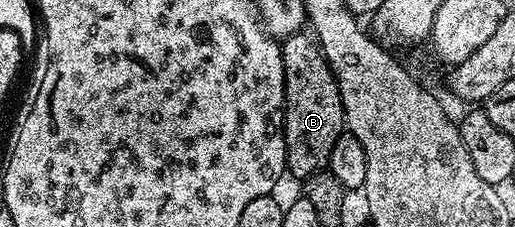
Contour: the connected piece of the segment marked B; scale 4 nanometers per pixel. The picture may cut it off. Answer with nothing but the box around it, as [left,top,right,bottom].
[280,31,345,179]

